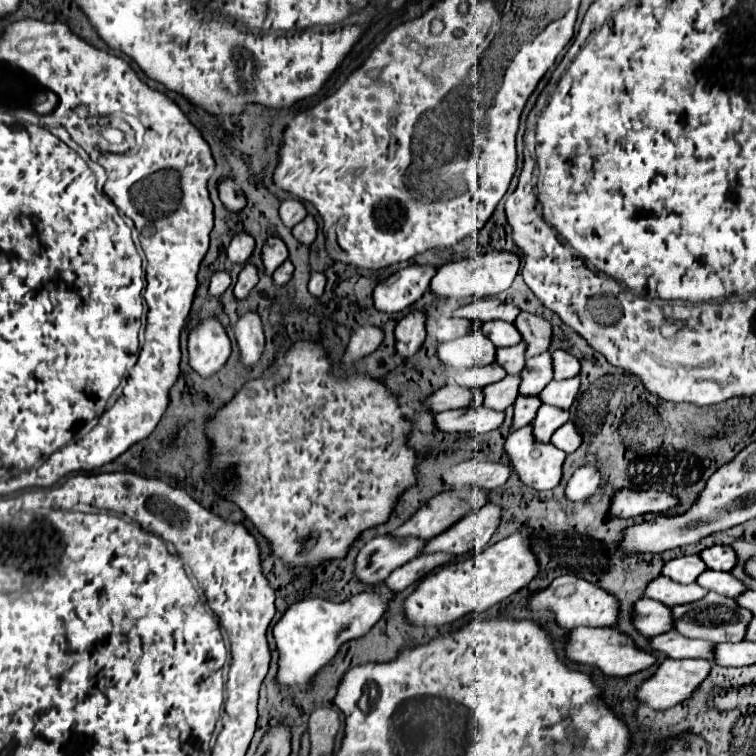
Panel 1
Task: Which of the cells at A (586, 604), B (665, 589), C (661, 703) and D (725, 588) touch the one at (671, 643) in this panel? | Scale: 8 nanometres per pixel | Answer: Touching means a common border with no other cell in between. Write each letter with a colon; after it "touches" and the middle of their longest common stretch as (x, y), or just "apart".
A: apart
B: apart
C: touches (691, 657)
D: apart

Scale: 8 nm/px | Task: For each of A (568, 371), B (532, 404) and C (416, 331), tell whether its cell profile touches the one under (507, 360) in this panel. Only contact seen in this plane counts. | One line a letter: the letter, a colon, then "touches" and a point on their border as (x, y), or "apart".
A: apart
B: apart
C: apart

